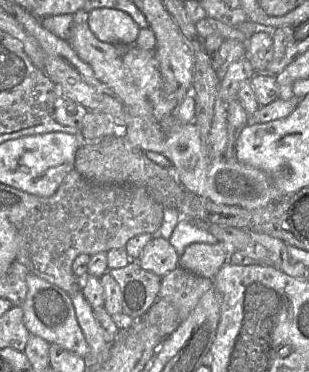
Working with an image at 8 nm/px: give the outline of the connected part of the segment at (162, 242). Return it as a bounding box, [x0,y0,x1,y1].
[137,234,179,277]

